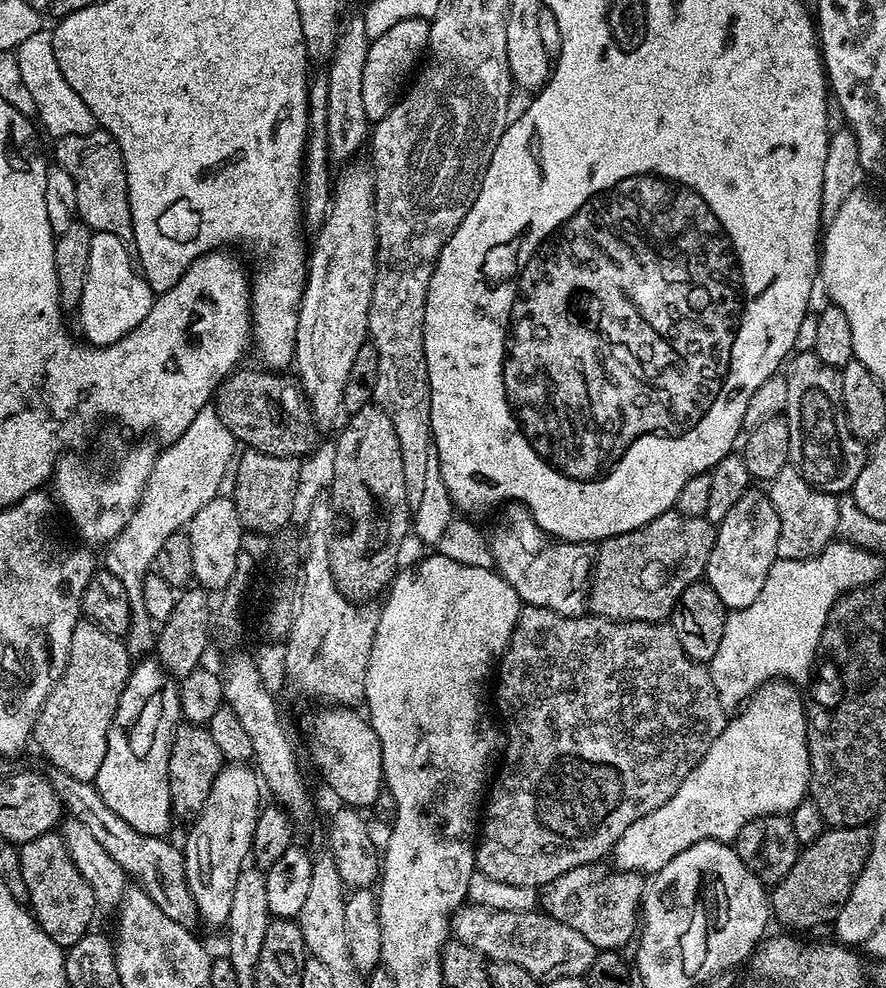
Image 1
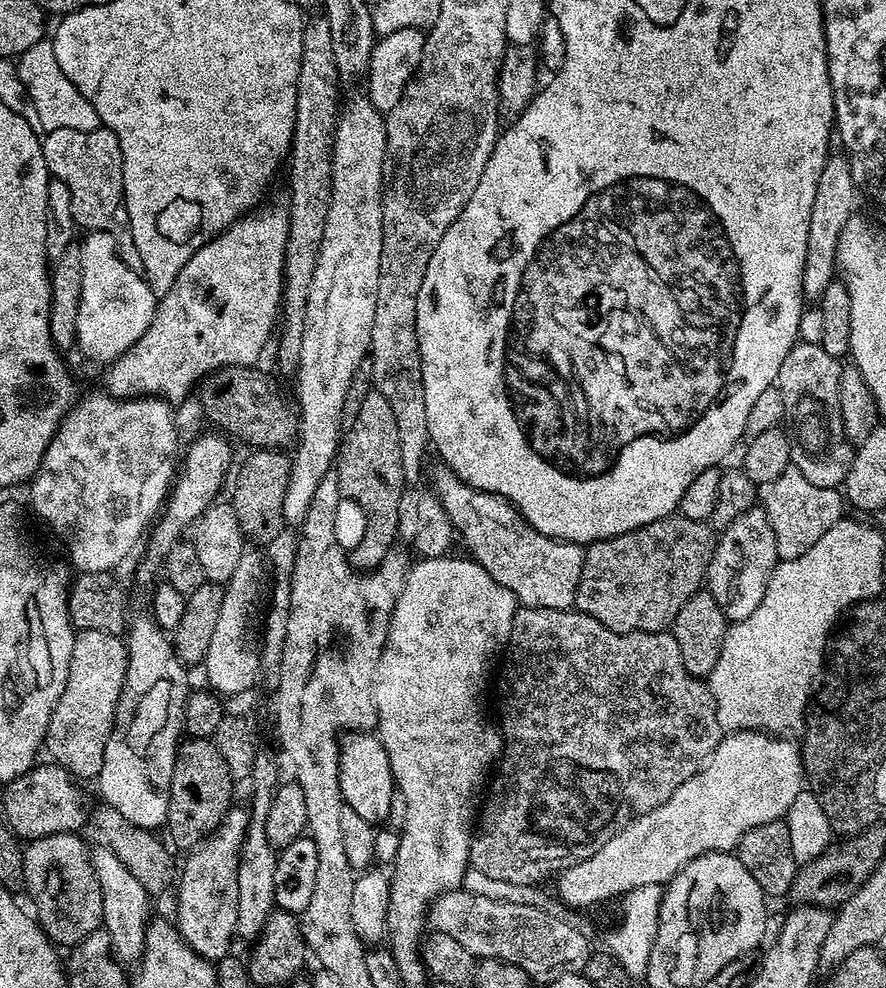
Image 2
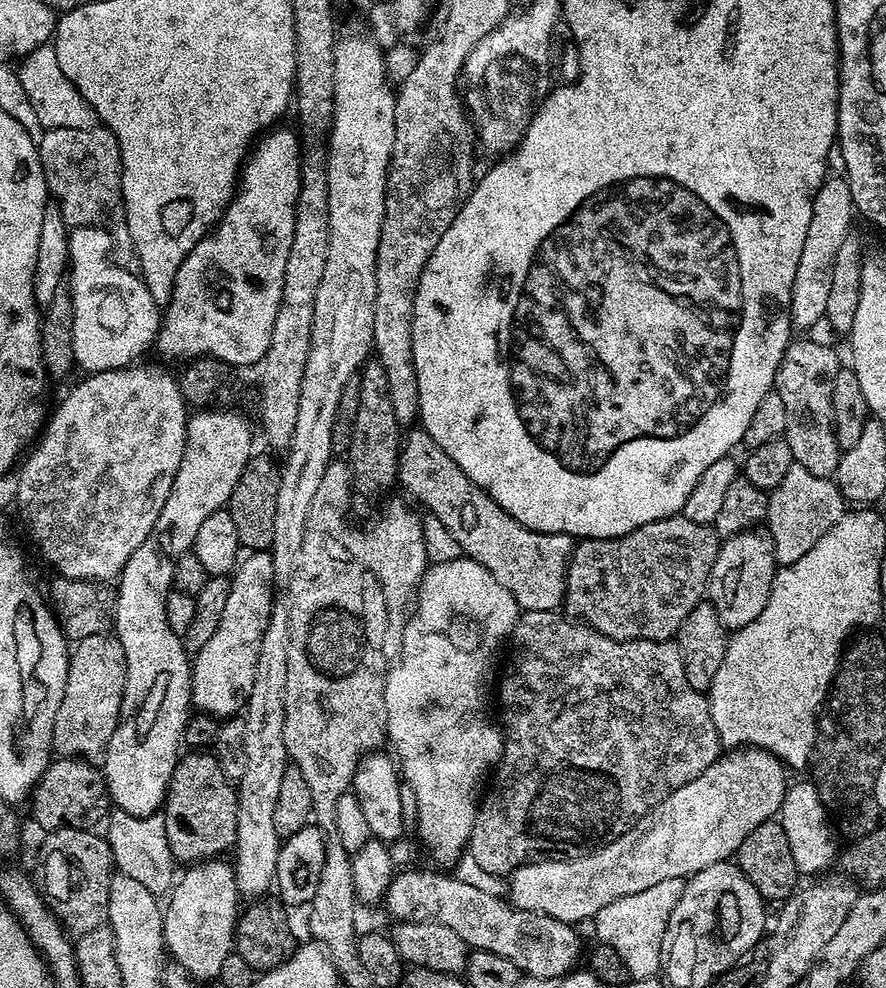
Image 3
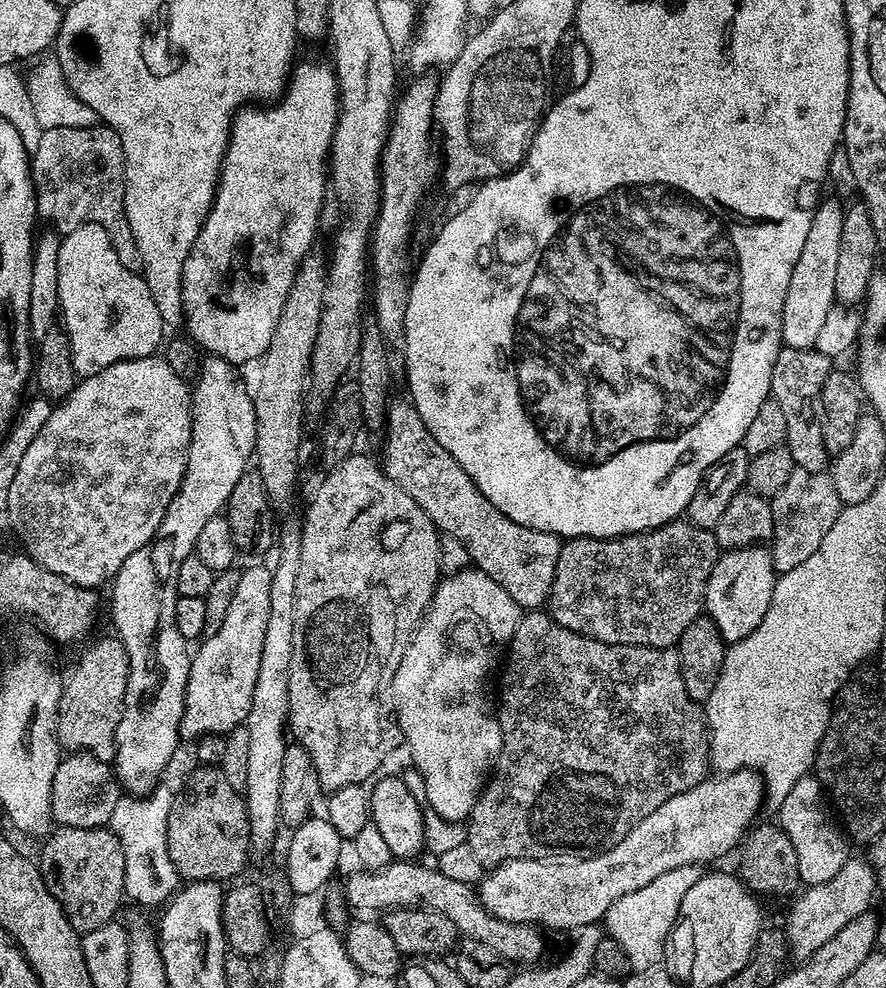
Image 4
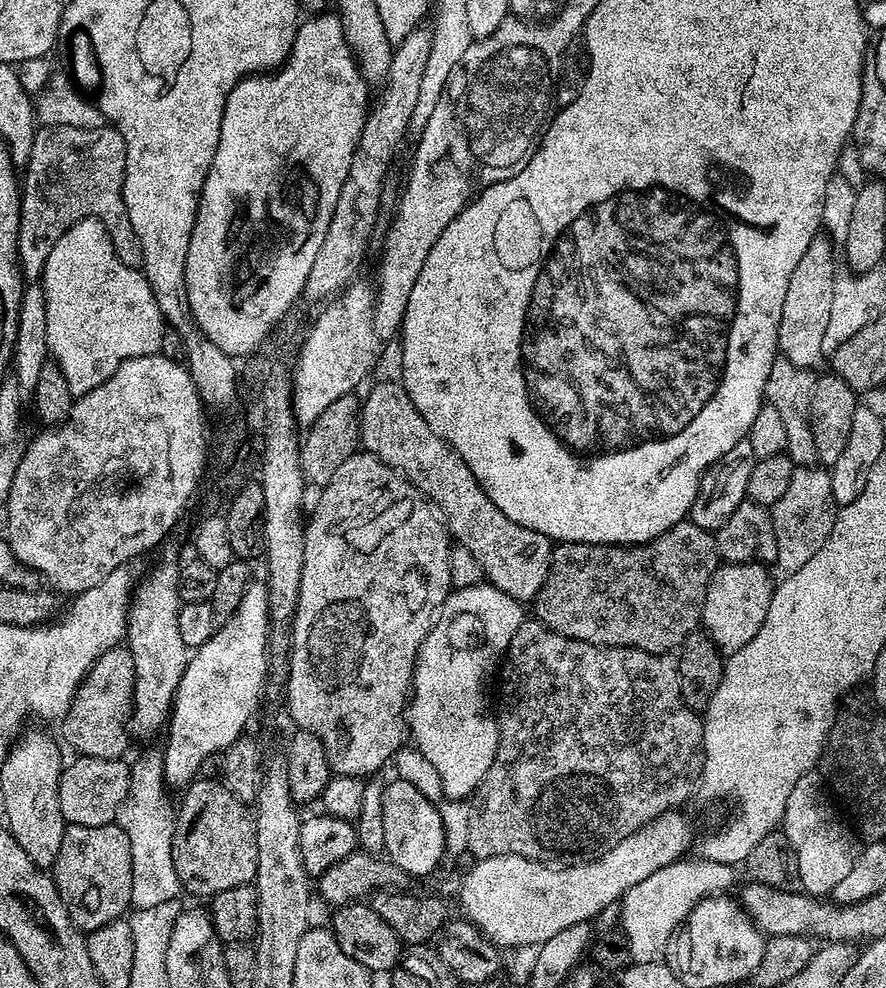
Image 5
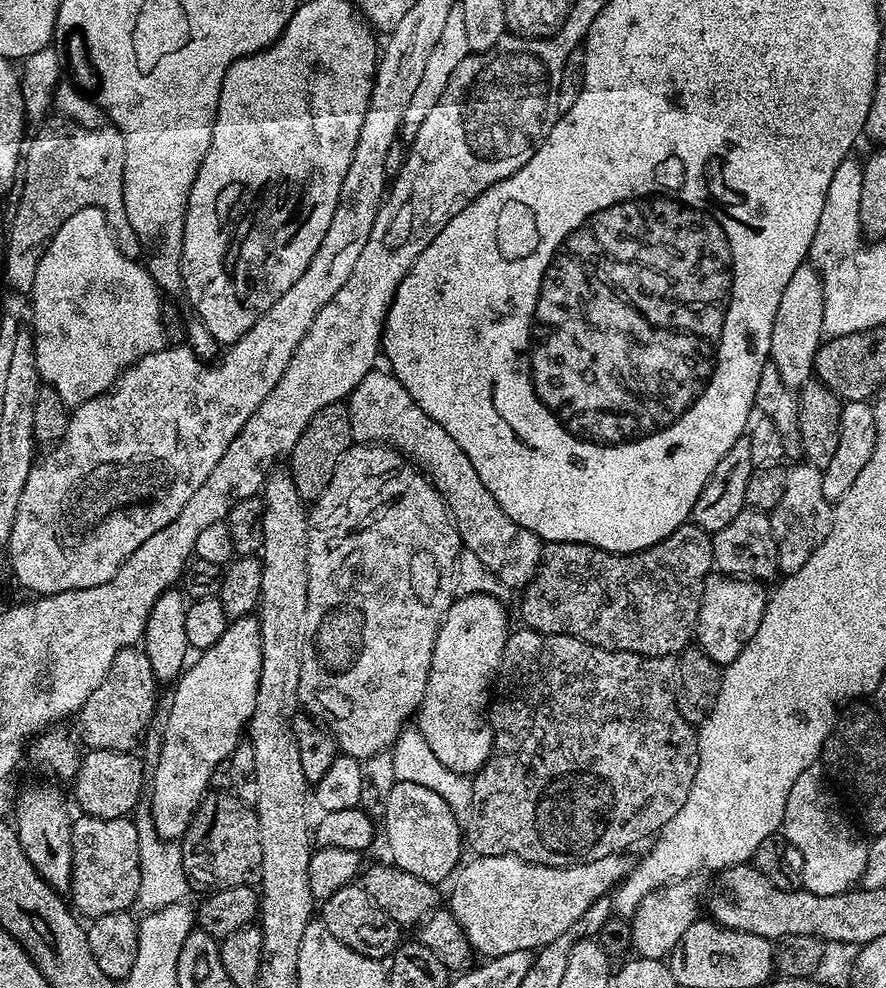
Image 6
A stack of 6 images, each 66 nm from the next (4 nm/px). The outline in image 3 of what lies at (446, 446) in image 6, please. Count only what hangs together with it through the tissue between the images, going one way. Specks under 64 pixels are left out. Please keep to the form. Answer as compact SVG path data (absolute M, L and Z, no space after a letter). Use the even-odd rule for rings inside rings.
M416 426L412 433L403 437L400 446L400 471L398 482L403 486L405 493L412 496L420 504L425 504L436 515L436 520L452 535L452 540L461 548L463 555L469 560L478 562L510 590L514 602L525 612L555 612L564 603L566 578L568 577L568 559L572 556L574 547L573 537L561 532L539 532L522 526L522 522L514 519L498 502L494 502L481 490L466 474L462 474L462 466L430 438L423 427Z

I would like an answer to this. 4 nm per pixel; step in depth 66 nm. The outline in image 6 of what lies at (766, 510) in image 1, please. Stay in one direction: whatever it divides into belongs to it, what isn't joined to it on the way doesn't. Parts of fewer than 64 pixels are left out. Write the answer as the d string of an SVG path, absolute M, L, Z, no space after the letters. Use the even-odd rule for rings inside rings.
M712 574L704 581L704 599L700 602L694 640L714 663L726 666L734 662L754 638L769 598L769 593L760 588L763 587L751 579L727 574Z

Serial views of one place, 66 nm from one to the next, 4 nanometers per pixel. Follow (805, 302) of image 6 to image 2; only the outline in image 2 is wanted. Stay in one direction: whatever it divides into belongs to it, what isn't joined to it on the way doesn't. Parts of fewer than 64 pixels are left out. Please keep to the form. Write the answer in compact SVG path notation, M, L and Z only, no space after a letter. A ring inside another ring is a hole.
M832 154L819 175L817 189L811 206L809 233L806 242L806 263L803 266L803 290L807 299L816 300L824 295L825 288L836 276L837 242L841 237L842 227L854 214L854 202L858 189L850 173L846 156Z

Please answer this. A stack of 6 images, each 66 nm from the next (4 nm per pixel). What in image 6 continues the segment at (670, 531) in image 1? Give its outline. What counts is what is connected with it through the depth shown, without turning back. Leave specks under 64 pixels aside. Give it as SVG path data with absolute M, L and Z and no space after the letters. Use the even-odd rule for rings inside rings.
M691 522L680 525L674 534L670 534L662 542L650 546L641 552L607 552L589 544L575 544L574 542L552 542L543 549L540 569L536 572L535 580L531 580L523 589L524 597L520 600L520 616L523 627L532 628L535 632L545 632L547 636L573 636L579 640L590 642L594 646L602 646L606 650L615 652L633 652L643 656L676 656L693 643L696 630L696 619L700 613L700 602L704 599L704 581L713 571L712 537L703 532Z

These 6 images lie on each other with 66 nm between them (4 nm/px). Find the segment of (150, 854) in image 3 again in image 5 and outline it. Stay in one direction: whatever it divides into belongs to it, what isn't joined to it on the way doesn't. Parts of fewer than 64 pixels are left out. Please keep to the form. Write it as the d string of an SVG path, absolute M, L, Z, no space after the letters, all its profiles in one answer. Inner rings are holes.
M161 745L148 747L136 760L129 765L129 772L131 774L131 784L128 787L126 798L123 799L116 815L116 823L126 832L126 836L130 841L131 852L131 905L137 909L146 909L147 907L158 906L161 902L177 899L181 893L180 879L177 876L177 871L174 870L173 854L172 854L172 840L173 840L173 826L174 822L170 813L168 812L168 802L166 800L167 785L164 783L164 750Z

